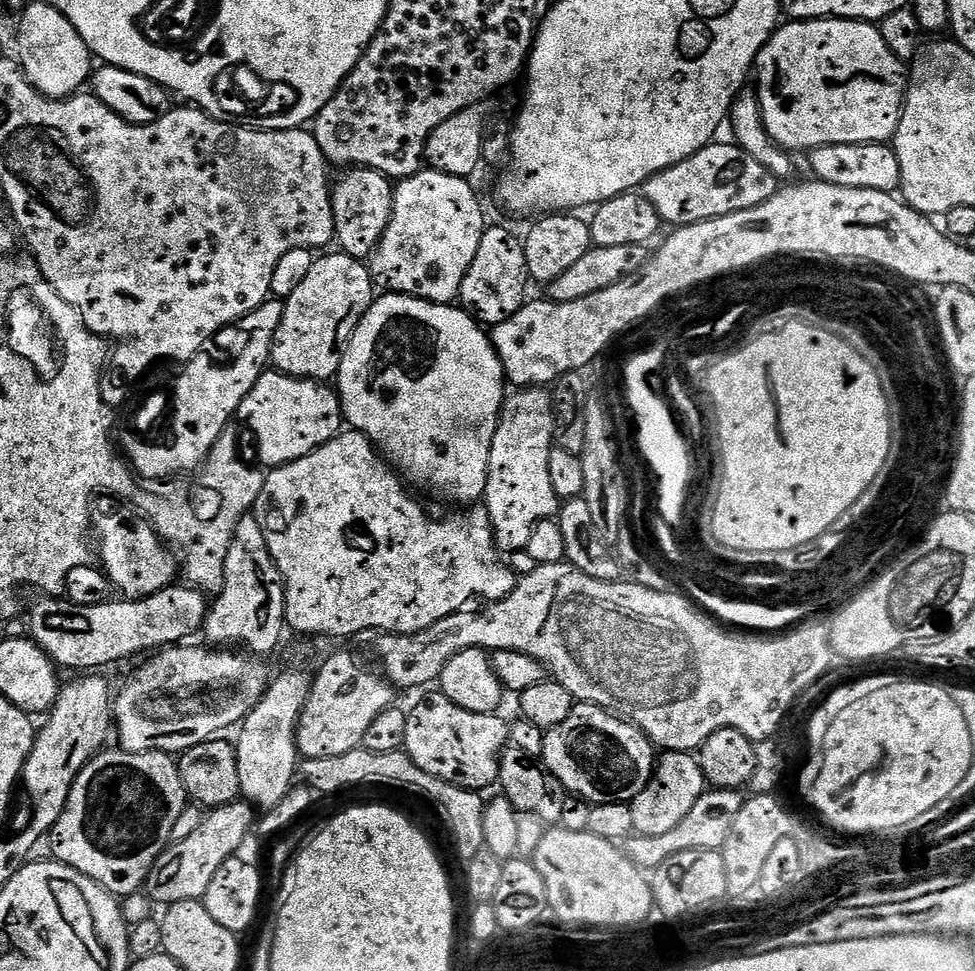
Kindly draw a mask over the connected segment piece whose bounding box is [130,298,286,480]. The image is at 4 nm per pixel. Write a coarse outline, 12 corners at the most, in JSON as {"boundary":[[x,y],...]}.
{"boundary":[[269,298],[174,383],[176,444],[138,448],[148,480],[199,469],[269,367],[286,311]]}

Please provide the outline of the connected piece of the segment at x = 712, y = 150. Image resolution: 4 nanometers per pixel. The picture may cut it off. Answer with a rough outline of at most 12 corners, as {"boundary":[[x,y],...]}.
{"boundary":[[735,142],[707,144],[642,194],[670,226],[774,198],[776,176]]}

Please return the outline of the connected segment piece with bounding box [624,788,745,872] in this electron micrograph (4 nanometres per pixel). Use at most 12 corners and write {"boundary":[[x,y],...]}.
{"boundary":[[709,789],[667,834],[625,841],[645,871],[692,849],[723,849],[745,797]]}

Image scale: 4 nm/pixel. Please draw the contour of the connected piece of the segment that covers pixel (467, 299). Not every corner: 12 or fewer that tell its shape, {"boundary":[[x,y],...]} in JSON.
{"boundary":[[485,227],[459,303],[488,326],[523,308],[524,241]]}

